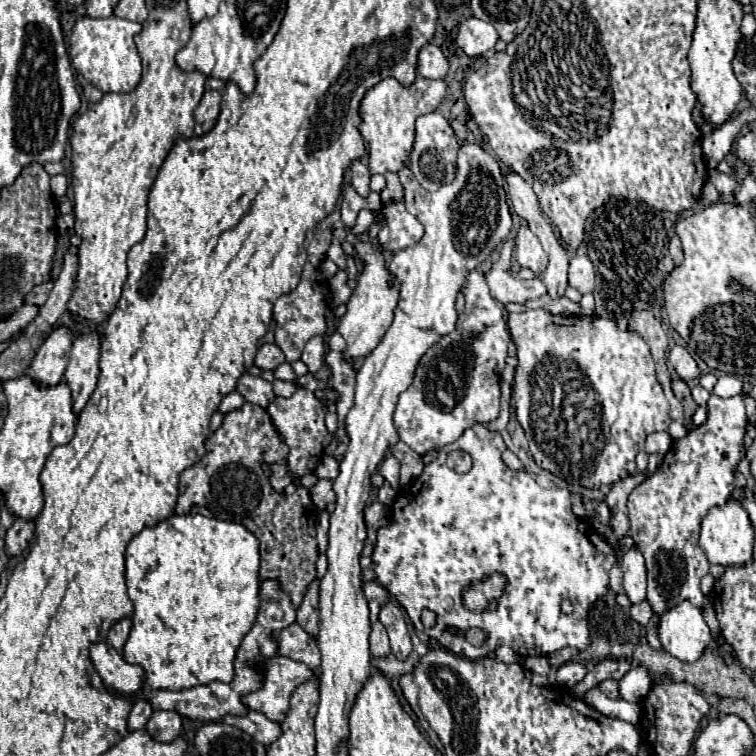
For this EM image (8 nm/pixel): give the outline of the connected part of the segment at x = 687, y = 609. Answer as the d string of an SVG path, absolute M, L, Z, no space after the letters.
M681 601L659 619L659 641L667 653L681 661L697 661L711 643L711 631L699 607Z

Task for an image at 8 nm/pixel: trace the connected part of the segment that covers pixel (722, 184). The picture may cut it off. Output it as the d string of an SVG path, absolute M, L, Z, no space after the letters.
M713 169L709 181L717 187L717 191L719 191L725 199L731 199L731 197L733 197L733 191L735 191L735 187L737 187L737 181L735 181L733 177L729 177L729 175L719 173L717 169Z

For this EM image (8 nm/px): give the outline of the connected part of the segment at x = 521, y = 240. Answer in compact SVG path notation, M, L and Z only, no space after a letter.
M521 225L515 237L515 259L519 261L521 267L529 267L531 271L537 271L537 273L543 273L549 261L539 239L525 225Z

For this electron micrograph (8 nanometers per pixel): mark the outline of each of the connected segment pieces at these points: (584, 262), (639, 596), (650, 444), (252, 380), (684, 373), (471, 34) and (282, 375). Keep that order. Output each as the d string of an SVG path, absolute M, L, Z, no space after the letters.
M577 253L569 263L569 283L581 293L595 289L595 267L585 253Z
M635 547L629 549L623 555L621 561L623 569L623 587L631 603L641 603L645 600L645 589L647 589L647 569L645 569L645 559Z
M665 431L663 433L651 433L647 437L647 443L645 443L647 453L667 453L669 447L671 447L671 439Z
M243 373L239 377L237 391L245 397L245 401L255 403L259 407L267 407L275 399L275 393L273 393L273 387L269 381L263 381L263 379L247 375L247 373Z
M675 345L671 351L669 351L669 361L671 365L675 367L677 375L683 379L683 381L691 381L691 379L697 379L699 377L699 367L695 363L695 359L689 355L689 351L681 345Z
M469 17L459 25L457 45L469 57L477 57L477 55L489 51L497 43L497 39L499 39L499 35L497 35L495 27L477 17Z
M289 363L279 365L279 367L273 371L273 375L275 375L275 379L289 381L289 383L297 383L297 375L293 373L293 369L291 369L291 365L289 365Z

